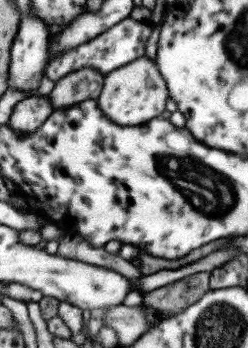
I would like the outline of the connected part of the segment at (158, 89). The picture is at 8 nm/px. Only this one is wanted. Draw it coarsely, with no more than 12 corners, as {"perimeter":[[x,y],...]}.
{"perimeter":[[143,56],[104,74],[96,103],[118,125],[159,117],[168,97]]}

